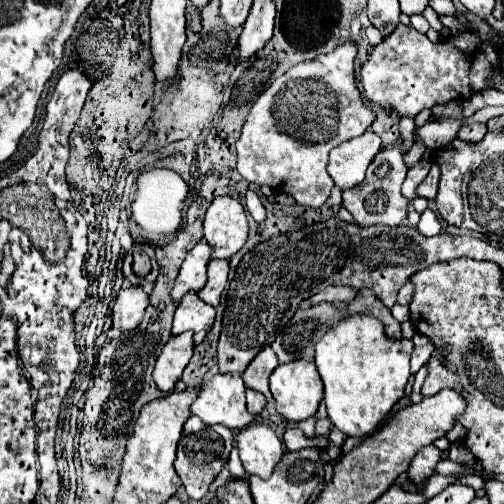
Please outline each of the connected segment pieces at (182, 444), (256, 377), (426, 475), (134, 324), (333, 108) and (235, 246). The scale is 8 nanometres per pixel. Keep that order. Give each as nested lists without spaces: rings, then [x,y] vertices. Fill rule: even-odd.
[[[191,416],[187,420],[181,440],[179,440],[179,448],[177,448],[175,470],[181,476],[181,482],[191,498],[201,500],[203,496],[207,496],[211,482],[217,478],[217,474],[223,470],[223,466],[229,460],[231,448],[233,448],[233,430],[229,430],[221,424],[207,426],[205,422],[197,420],[197,416]]]
[[[267,346],[247,368],[247,372],[243,374],[243,382],[247,388],[253,388],[253,390],[259,390],[265,398],[267,398],[267,404],[273,404],[273,398],[271,398],[271,390],[269,390],[269,374],[277,368],[277,356],[275,352]]]
[[[429,444],[425,446],[421,452],[417,452],[417,456],[413,458],[411,466],[409,466],[409,478],[417,484],[429,480],[433,474],[435,474],[435,466],[441,462],[441,456],[443,456],[443,450],[439,450],[437,446]]]
[[[129,286],[119,292],[115,306],[113,306],[113,328],[117,330],[135,330],[139,328],[145,308],[149,306],[149,296],[143,292],[143,288]]]
[[[353,42],[341,44],[329,54],[293,66],[257,98],[245,120],[243,134],[237,140],[237,170],[245,180],[291,194],[301,206],[321,208],[325,204],[335,186],[327,172],[329,152],[341,142],[361,136],[373,122],[373,112],[361,102],[361,94],[355,86],[355,56],[357,46]]]
[[[219,196],[205,212],[205,240],[213,246],[213,258],[229,260],[239,252],[249,236],[245,208],[231,196]]]

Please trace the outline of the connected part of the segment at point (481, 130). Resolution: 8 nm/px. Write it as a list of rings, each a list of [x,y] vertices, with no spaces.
[[[469,124],[469,126],[461,126],[461,130],[457,132],[457,138],[465,142],[477,142],[477,140],[483,140],[485,134],[487,134],[485,124]]]

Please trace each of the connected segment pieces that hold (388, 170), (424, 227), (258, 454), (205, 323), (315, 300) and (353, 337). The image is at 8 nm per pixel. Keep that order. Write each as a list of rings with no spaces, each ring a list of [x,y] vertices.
[[[401,146],[383,148],[367,168],[367,176],[355,188],[343,190],[343,206],[353,214],[359,226],[399,226],[407,216],[407,200],[401,194],[401,184],[405,180],[407,166],[403,162]]]
[[[425,210],[421,214],[421,220],[419,220],[419,226],[417,230],[423,234],[423,236],[437,236],[441,232],[441,224],[437,220],[437,216],[431,212],[431,210]]]
[[[259,422],[237,432],[237,448],[243,468],[259,478],[269,478],[283,456],[283,444],[277,434]]]
[[[187,292],[175,310],[173,334],[193,330],[195,344],[201,344],[201,340],[211,330],[213,320],[215,320],[215,308],[211,304],[205,304],[197,292]]]
[[[329,286],[319,294],[311,296],[309,300],[312,305],[317,305],[319,302],[335,302],[335,300],[351,302],[351,300],[355,300],[355,296],[357,296],[357,290],[351,286]]]
[[[349,316],[333,326],[315,346],[315,366],[321,374],[325,386],[325,404],[329,418],[335,428],[339,428],[349,438],[363,438],[379,428],[391,408],[405,396],[405,384],[411,376],[409,360],[413,352],[413,340],[389,338],[383,324],[371,316]]]

